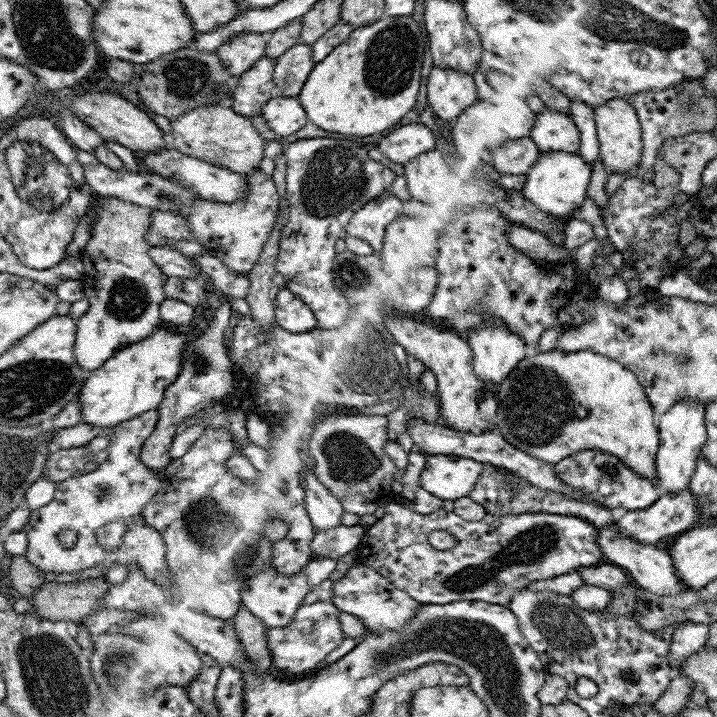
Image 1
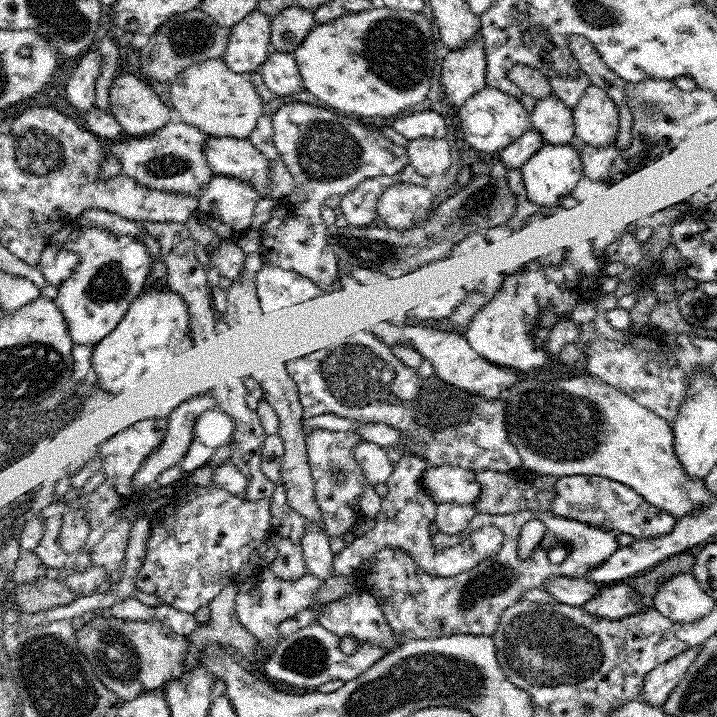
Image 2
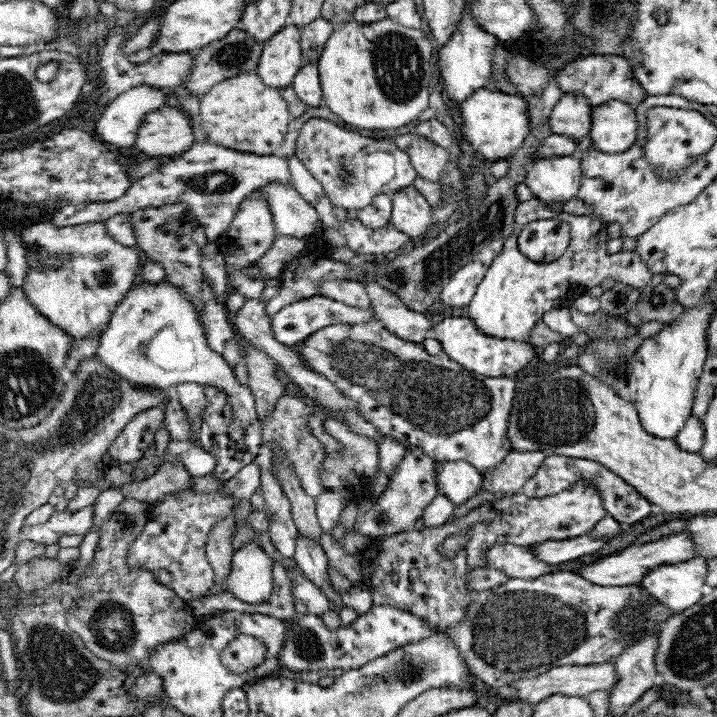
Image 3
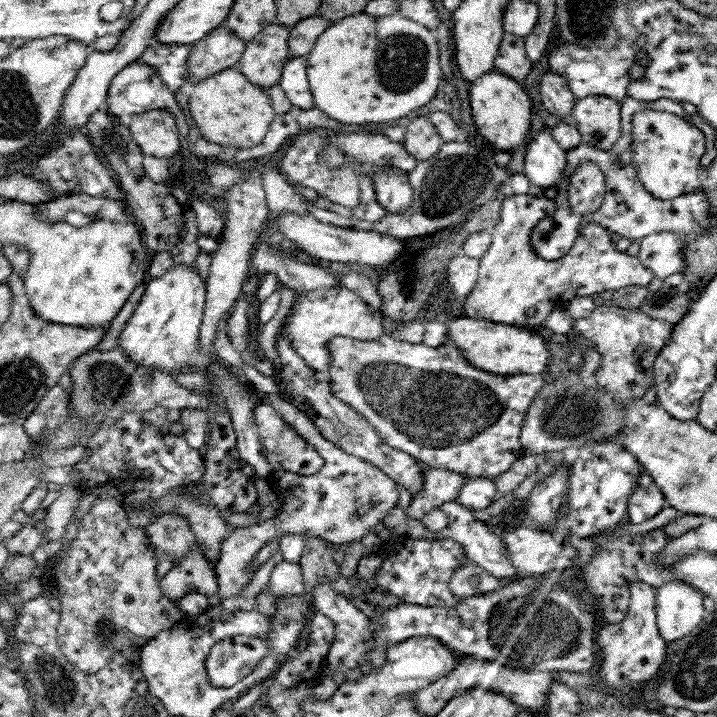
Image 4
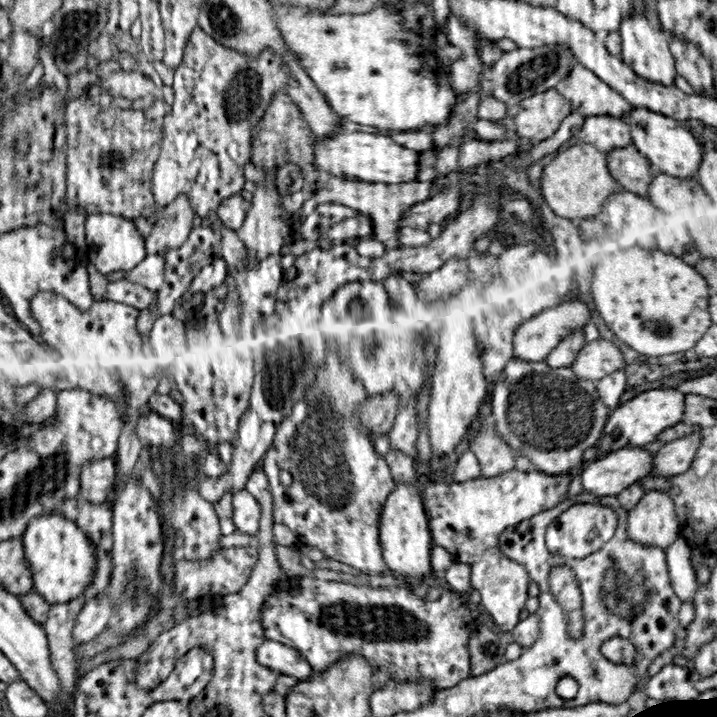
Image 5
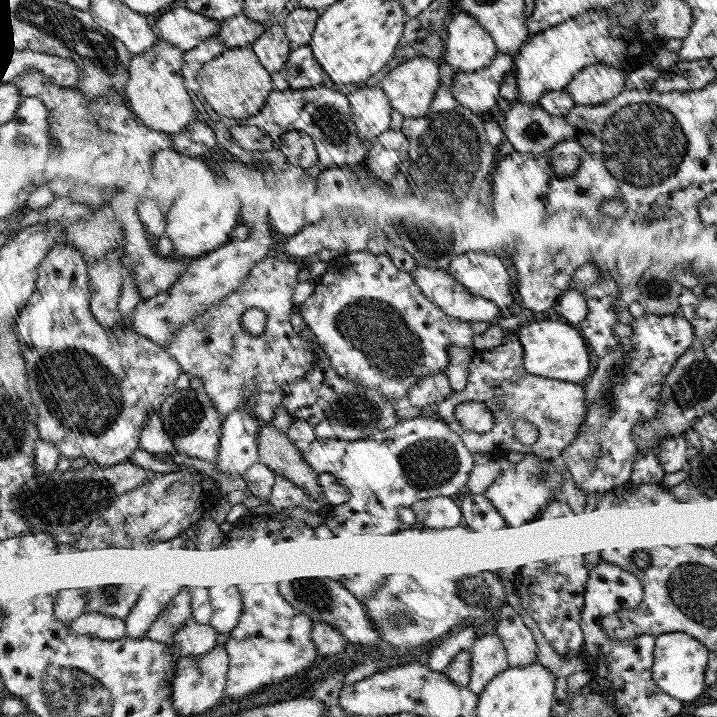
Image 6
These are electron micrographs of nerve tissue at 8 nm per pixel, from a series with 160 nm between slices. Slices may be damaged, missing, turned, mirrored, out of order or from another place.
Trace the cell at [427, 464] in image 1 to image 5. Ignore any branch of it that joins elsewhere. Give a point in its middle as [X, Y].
[245, 512]

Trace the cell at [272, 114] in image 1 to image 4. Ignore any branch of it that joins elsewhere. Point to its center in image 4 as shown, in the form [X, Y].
[295, 80]

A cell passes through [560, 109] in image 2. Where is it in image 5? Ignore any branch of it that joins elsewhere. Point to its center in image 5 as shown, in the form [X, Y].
[674, 457]

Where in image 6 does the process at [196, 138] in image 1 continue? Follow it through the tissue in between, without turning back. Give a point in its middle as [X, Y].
[236, 88]

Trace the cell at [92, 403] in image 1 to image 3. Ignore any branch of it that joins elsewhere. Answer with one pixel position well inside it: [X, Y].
[157, 342]

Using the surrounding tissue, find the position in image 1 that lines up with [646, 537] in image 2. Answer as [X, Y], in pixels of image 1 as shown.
[635, 518]

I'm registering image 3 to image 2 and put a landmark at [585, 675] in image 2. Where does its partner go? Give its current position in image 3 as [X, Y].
[570, 649]

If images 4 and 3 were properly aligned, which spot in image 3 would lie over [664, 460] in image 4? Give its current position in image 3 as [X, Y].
[646, 469]

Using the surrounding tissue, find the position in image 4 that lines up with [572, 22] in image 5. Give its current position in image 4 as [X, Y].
[71, 80]

